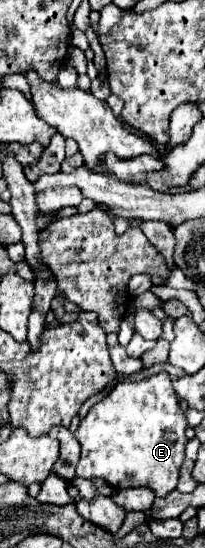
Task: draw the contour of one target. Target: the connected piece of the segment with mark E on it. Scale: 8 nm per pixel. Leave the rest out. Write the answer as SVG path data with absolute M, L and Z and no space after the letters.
M169 373L153 375L145 381L121 381L107 397L91 407L85 419L81 419L79 429L73 433L81 443L81 459L77 463L77 477L93 479L101 477L111 487L149 487L157 497L165 497L177 485L179 467L185 459L185 437L187 421L181 411Z

